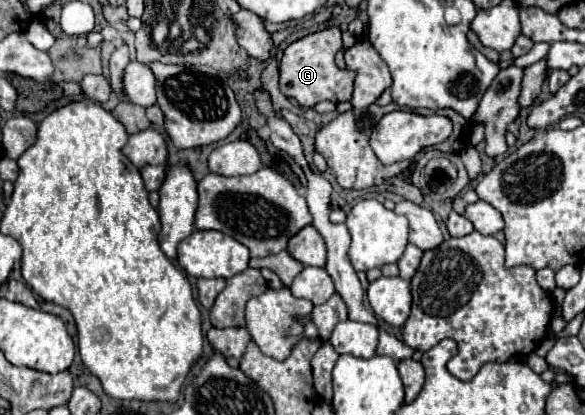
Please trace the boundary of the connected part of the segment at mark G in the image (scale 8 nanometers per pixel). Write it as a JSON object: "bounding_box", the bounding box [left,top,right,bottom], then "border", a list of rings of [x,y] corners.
{"bounding_box":[280,28,354,108],"border":[[[326,28],[316,34],[308,34],[306,38],[296,40],[284,50],[280,62],[280,90],[294,98],[300,106],[310,108],[322,100],[330,102],[350,102],[354,90],[354,70],[338,68],[334,64],[334,54],[342,48],[342,32],[338,28]]]}

